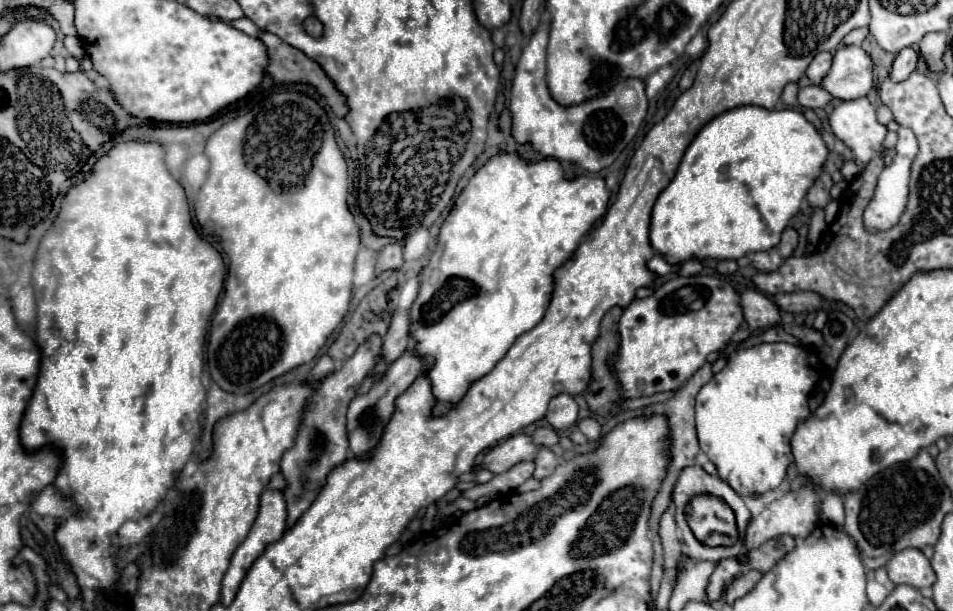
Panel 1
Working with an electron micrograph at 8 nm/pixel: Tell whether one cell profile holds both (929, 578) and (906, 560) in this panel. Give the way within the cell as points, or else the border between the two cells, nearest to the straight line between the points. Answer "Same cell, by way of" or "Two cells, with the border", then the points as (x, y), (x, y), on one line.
Same cell, by way of (929, 579), (923, 582)

